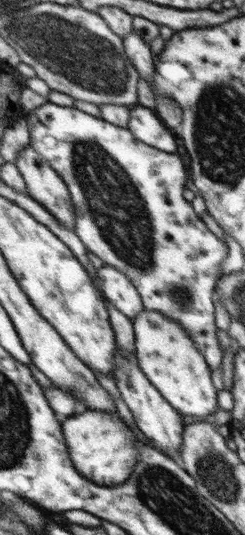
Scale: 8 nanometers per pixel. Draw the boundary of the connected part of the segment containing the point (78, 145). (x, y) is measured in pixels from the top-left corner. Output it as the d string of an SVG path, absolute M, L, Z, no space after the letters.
M46 102L28 113L28 130L30 130L29 145L32 146L41 156L48 160L52 169L58 171L63 180L68 185L71 192L71 198L75 205L77 219L75 220L75 234L82 240L88 252L97 255L106 266L116 267L122 270L124 274L135 284L138 290L144 308L150 311L158 311L166 317L170 317L174 322L180 323L188 335L191 335L198 347L200 354L206 359L208 366L212 367L212 372L216 372L218 367L222 367L222 347L216 337L216 325L214 325L216 297L215 289L218 284L219 275L222 273L221 265L227 258L229 247L222 242L208 227L199 215L195 212L193 205L185 197L182 197L182 191L186 187L186 165L178 154L166 153L164 150L156 149L155 146L146 145L141 142L128 128L120 128L111 122L104 121L104 118L92 116L75 107L60 107L55 103Z

